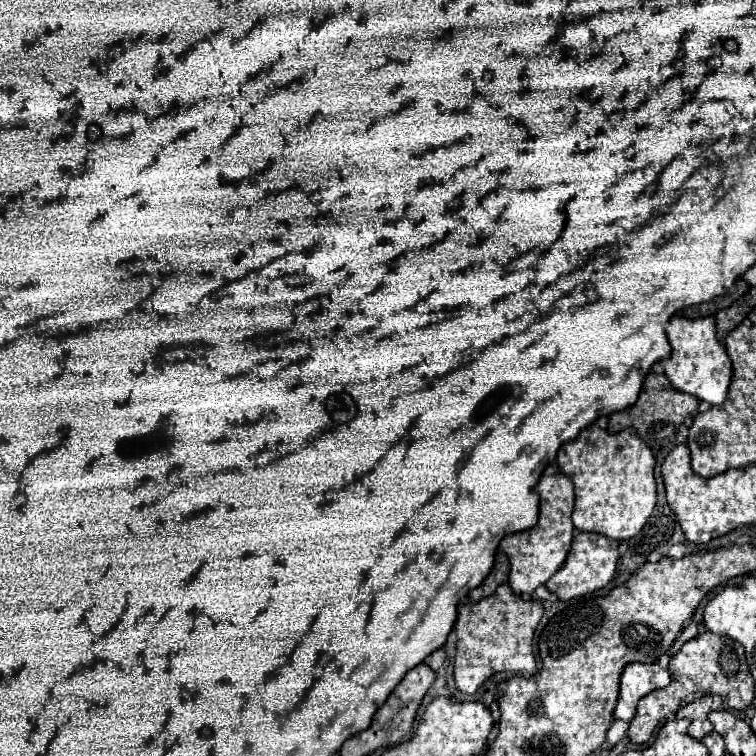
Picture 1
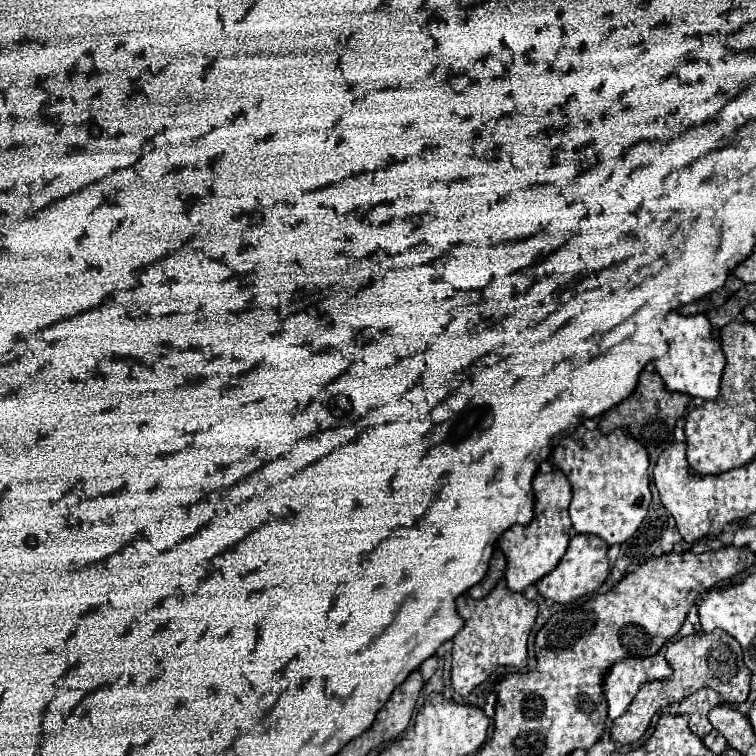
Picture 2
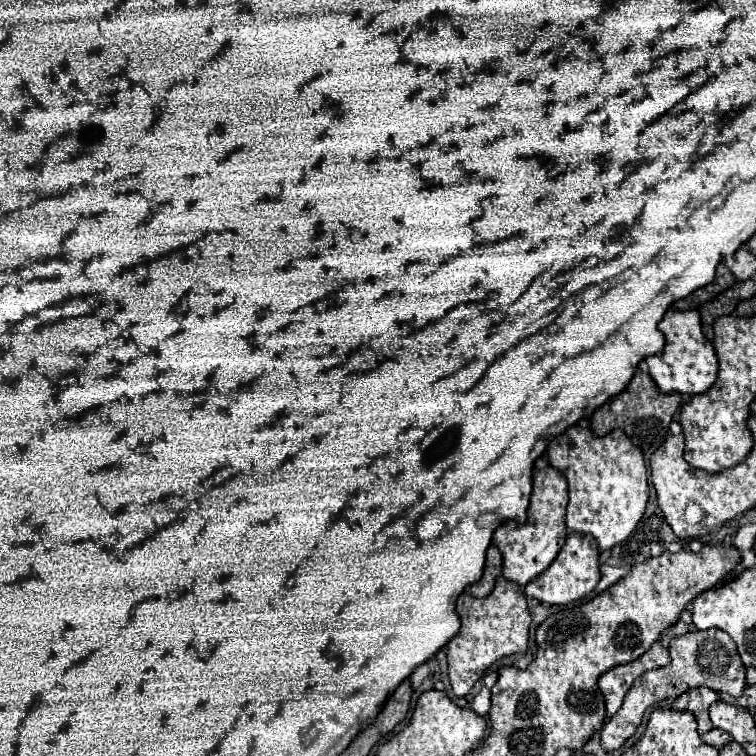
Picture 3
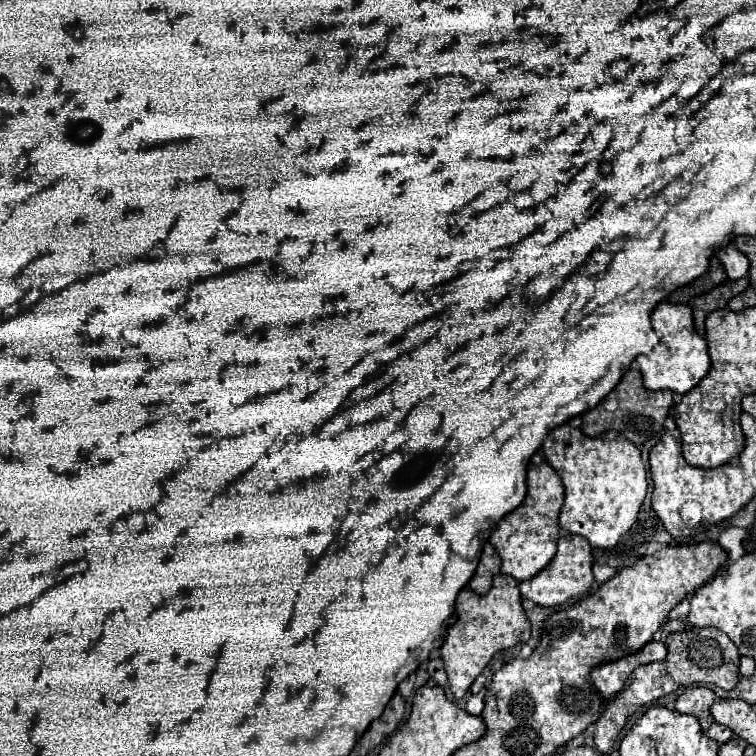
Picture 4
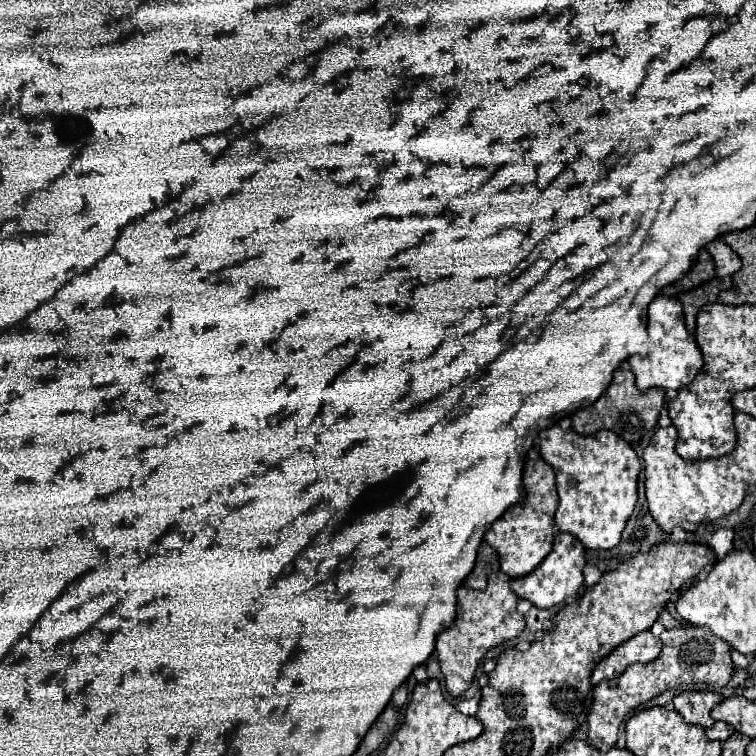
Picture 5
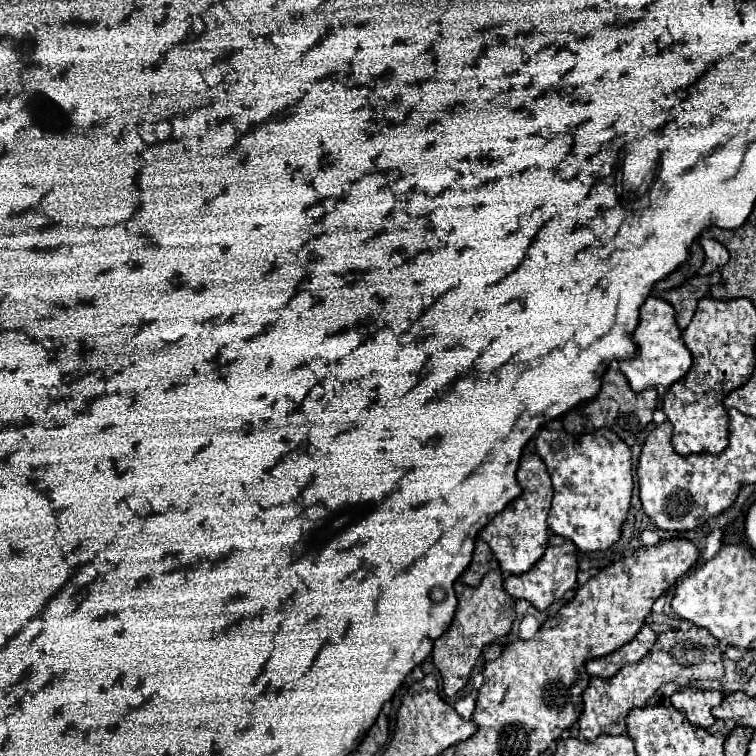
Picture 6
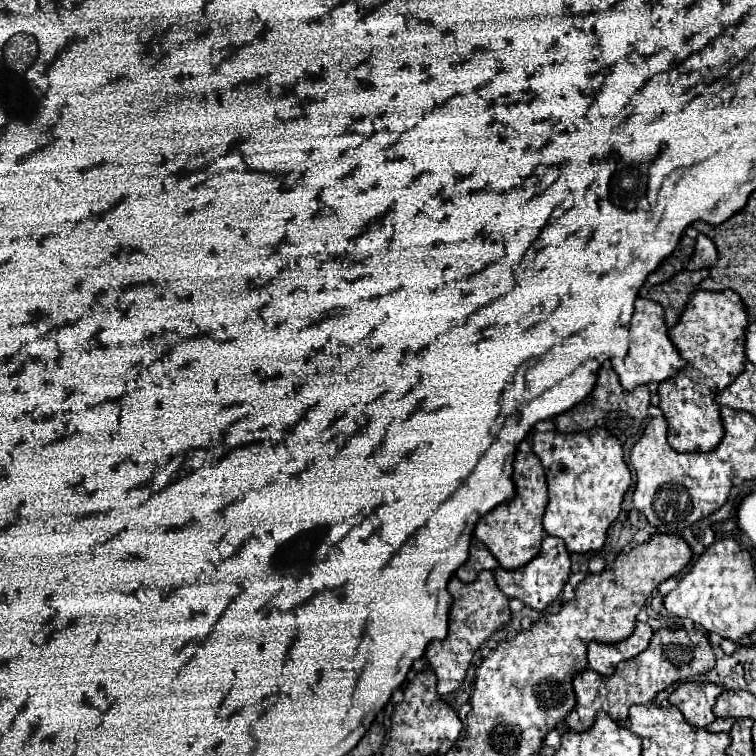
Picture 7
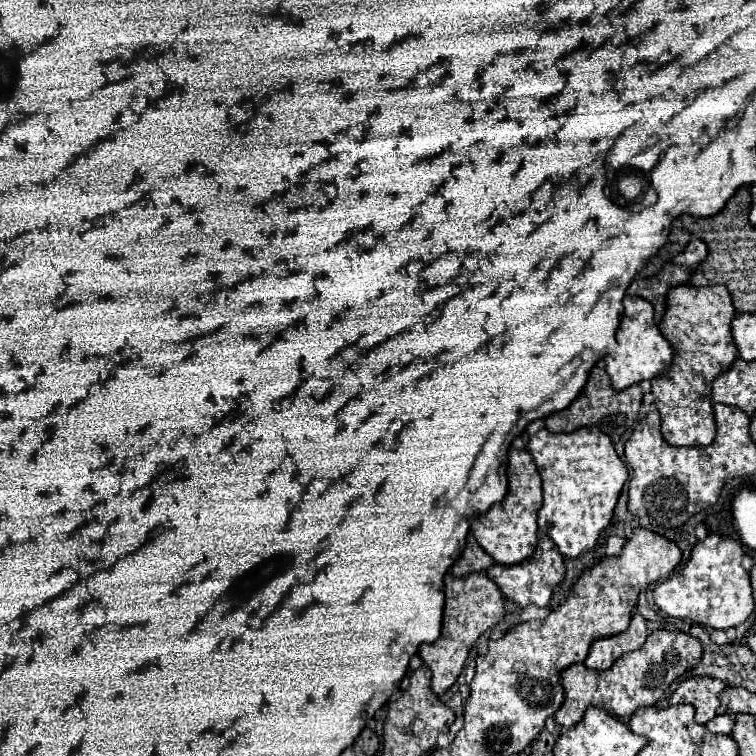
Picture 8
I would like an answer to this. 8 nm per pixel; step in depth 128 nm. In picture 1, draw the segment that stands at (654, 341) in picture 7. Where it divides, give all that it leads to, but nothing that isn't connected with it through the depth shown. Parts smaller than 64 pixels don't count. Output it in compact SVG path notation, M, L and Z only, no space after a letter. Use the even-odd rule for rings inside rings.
M672 316L666 326L668 342L672 346L672 354L668 358L659 360L664 366L664 374L668 376L672 388L698 396L712 406L718 406L726 400L728 384L732 376L732 364L726 354L726 348L716 338L716 322L714 316L706 318L682 318Z

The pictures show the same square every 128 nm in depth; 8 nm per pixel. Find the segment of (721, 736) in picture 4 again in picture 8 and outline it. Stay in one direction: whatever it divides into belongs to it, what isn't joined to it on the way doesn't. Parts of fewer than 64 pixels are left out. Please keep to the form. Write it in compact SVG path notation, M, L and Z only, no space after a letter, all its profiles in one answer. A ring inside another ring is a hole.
M730 712L720 714L720 716L716 716L714 720L710 720L710 722L706 724L706 728L708 728L710 732L714 732L714 734L730 734L732 726L734 726L734 714L730 714Z

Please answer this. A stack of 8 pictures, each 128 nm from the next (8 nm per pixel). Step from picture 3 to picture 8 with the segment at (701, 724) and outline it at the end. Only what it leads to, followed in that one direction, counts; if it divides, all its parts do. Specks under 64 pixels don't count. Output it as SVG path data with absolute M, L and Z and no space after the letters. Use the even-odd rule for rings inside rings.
M692 676L682 680L670 698L670 704L692 704L696 708L696 722L706 724L716 716L718 694L726 688L722 680L710 676Z

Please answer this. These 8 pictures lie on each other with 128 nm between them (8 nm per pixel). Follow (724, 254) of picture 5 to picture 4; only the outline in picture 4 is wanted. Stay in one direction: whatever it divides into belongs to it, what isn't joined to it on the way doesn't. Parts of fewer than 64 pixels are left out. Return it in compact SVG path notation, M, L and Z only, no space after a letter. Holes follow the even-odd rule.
M732 244L720 248L718 250L718 258L724 264L724 270L726 270L730 280L738 280L738 278L746 276L746 272L748 272L748 258L742 256L742 252L738 252Z

